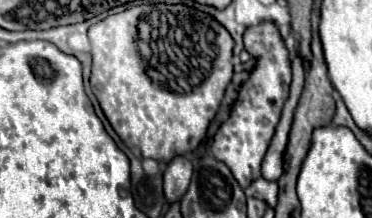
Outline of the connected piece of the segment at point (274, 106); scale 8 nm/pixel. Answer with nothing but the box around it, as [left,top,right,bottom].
[211,22,291,188]

